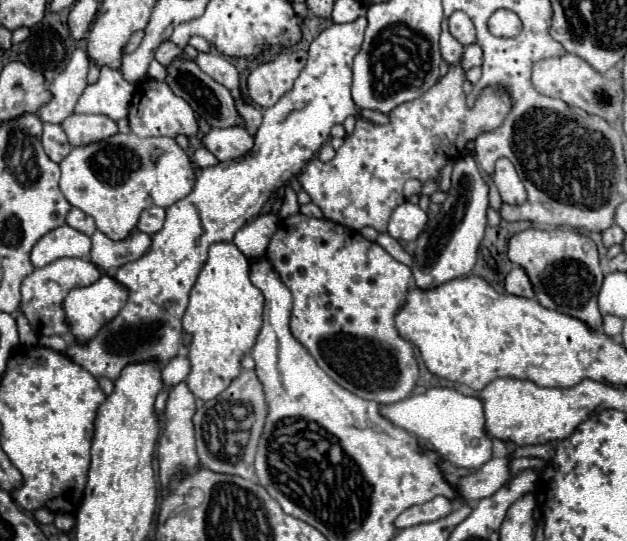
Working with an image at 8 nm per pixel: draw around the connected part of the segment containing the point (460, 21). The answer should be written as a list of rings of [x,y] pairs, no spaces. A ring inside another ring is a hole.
[[[454,12],[454,14],[448,18],[448,24],[450,24],[450,34],[452,34],[462,46],[476,44],[474,24],[472,24],[472,20],[470,20],[464,12]]]

